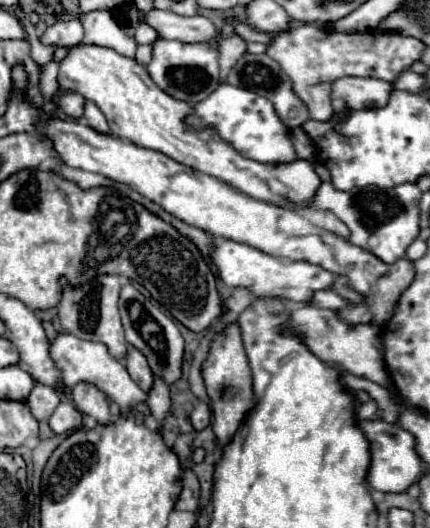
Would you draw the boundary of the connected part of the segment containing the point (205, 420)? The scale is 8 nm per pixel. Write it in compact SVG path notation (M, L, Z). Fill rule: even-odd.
M199 403L193 413L191 413L191 423L195 427L195 431L201 431L205 429L209 423L211 423L211 409L207 403Z

